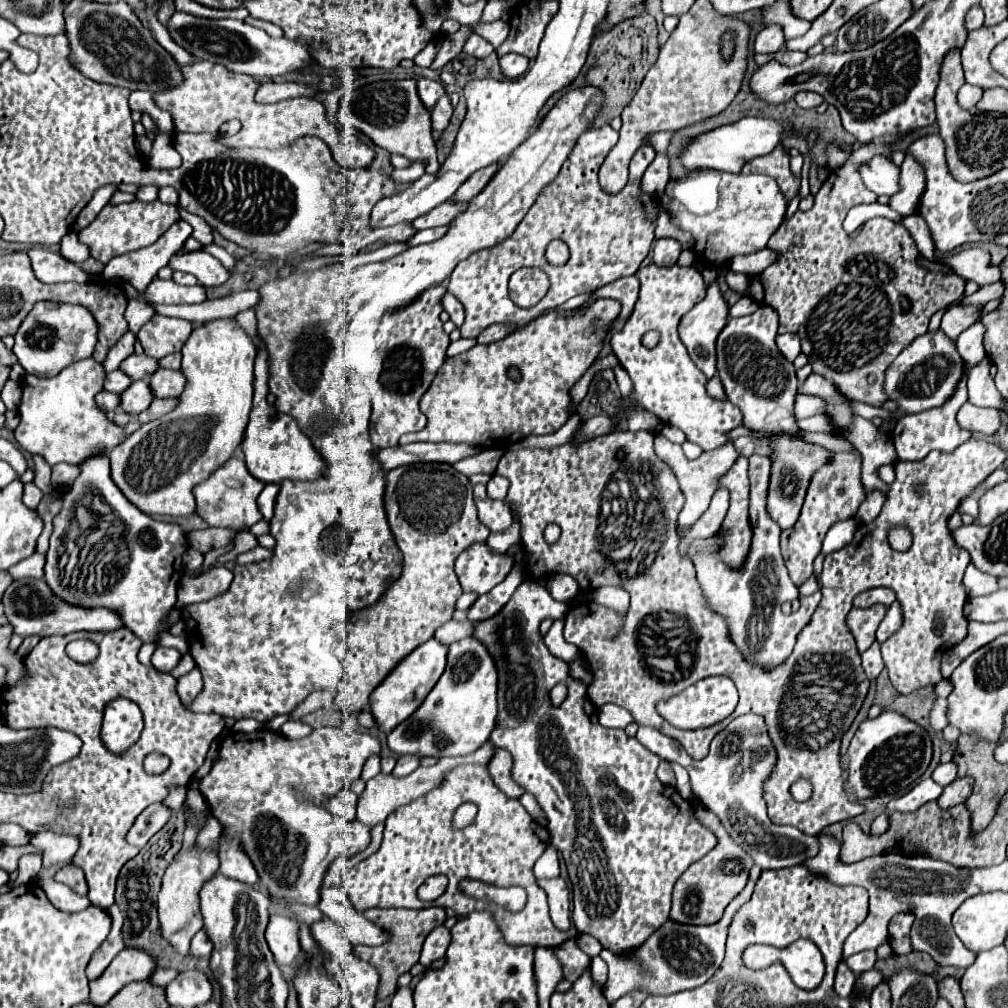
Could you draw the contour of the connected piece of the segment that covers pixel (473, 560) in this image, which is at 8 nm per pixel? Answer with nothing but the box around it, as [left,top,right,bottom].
[455,541,513,595]

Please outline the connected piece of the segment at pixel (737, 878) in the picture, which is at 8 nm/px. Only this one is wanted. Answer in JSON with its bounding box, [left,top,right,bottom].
[671,805,753,925]

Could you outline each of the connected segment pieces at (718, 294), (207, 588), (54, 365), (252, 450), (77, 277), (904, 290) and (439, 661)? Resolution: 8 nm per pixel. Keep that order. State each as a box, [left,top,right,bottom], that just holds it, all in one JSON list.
[[679,281,729,379],[177,567,233,607],[13,301,97,377],[241,343,323,483],[29,249,91,283],[745,133,967,407],[371,639,447,733]]

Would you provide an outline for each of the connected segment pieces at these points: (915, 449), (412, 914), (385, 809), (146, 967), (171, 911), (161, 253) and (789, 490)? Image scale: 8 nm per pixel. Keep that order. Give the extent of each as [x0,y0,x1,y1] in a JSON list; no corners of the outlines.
[[892,377,971,461],[353,907,447,999],[357,741,495,827],[91,949,155,1005],[159,845,219,953],[101,221,193,295],[766,434,831,529]]

